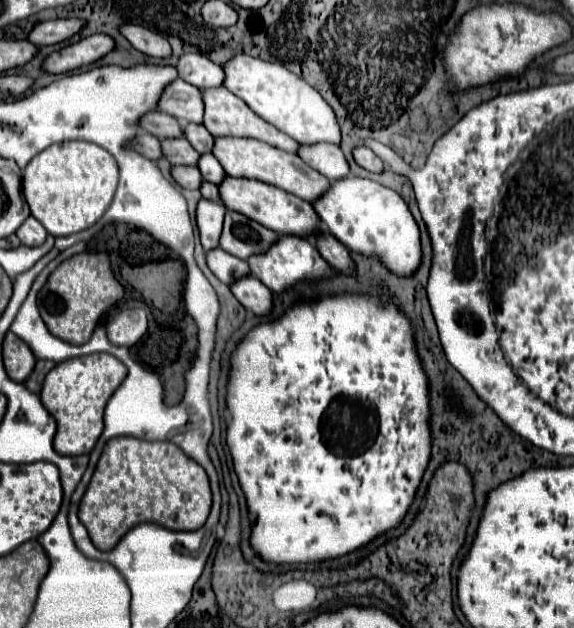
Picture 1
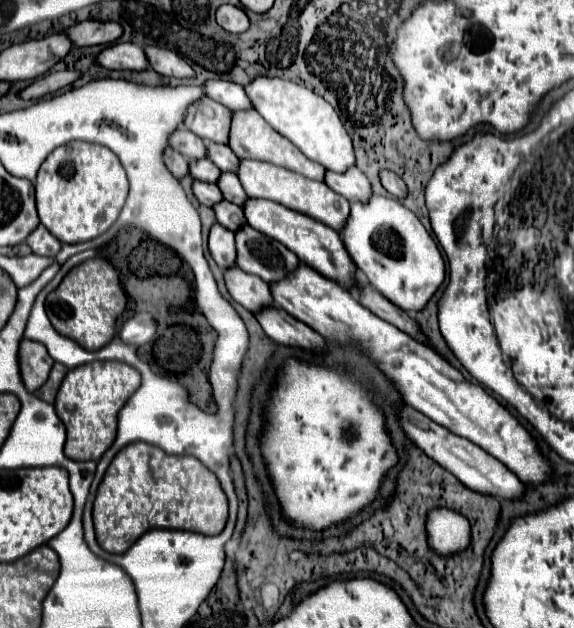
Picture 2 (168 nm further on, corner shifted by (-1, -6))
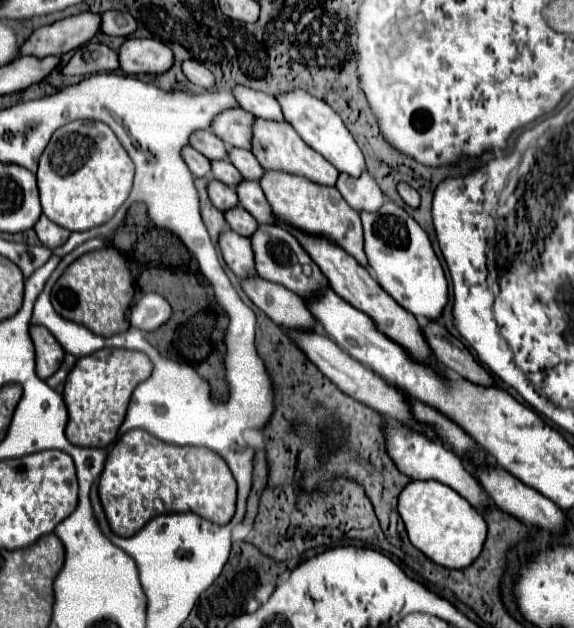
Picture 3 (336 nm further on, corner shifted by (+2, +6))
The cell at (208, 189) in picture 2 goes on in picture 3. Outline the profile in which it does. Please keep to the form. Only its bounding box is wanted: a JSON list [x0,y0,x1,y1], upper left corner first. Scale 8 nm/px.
[207,180,237,212]

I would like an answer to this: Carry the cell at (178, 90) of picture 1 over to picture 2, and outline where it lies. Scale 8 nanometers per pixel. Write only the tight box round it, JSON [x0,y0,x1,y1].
[184,98,232,144]

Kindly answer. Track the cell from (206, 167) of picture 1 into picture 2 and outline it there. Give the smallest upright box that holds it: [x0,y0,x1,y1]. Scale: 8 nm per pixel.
[218,172,248,206]

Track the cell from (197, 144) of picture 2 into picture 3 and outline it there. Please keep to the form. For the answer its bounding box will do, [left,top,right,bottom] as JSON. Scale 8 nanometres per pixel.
[189,130,225,160]

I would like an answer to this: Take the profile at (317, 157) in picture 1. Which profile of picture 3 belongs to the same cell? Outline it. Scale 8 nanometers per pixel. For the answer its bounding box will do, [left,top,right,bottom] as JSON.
[335,170,385,212]

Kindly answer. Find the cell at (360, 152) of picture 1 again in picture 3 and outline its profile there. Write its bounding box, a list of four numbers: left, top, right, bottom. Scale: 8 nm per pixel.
[397,182,419,206]

